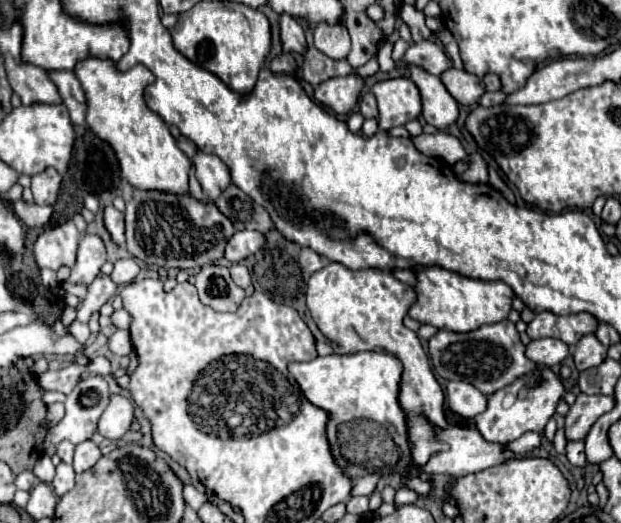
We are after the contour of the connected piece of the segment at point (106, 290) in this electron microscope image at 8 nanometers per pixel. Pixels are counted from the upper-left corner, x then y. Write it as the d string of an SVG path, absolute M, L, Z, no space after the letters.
M97 276L89 284L89 292L83 300L83 306L77 310L77 320L87 322L93 312L99 312L99 308L115 294L117 286L109 280L109 276Z

